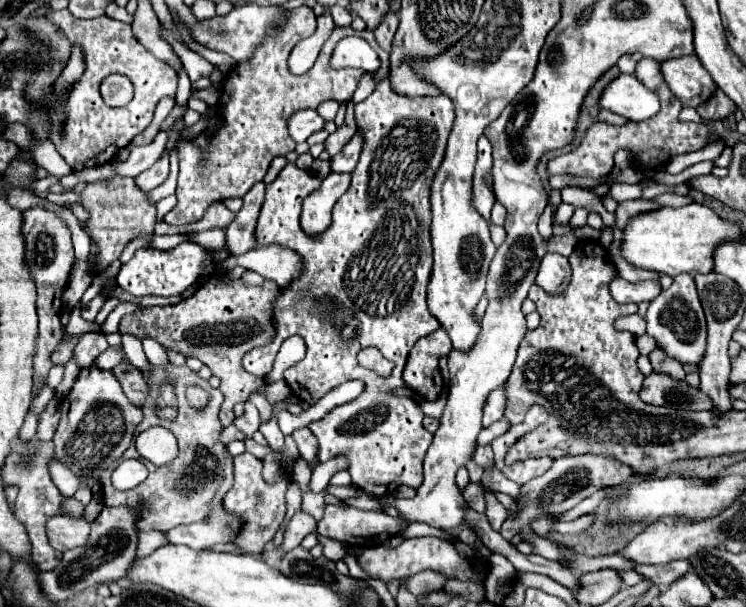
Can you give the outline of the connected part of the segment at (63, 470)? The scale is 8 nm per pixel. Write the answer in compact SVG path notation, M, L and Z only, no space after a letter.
M49 465L49 473L53 483L63 495L73 495L79 489L79 477L73 475L65 465Z

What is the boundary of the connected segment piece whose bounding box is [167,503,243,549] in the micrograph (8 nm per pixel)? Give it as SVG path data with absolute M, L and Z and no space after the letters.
M221 503L219 507L215 505L211 509L207 519L191 525L179 525L167 531L167 539L169 543L187 545L193 549L209 549L215 545L231 543L231 539L235 541L241 525L243 521L237 519L237 515L233 517L233 513L229 513L229 509Z

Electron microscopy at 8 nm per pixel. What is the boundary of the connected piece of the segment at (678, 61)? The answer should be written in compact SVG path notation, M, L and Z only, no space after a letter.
M695 55L661 61L659 69L665 83L683 107L697 107L715 89L715 81Z

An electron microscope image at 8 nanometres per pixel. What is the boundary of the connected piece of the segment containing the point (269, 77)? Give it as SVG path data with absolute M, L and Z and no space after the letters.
M297 7L289 15L289 25L281 27L281 33L273 37L273 41L265 41L261 49L249 59L243 61L223 79L223 95L219 99L219 113L223 121L227 123L219 133L213 135L211 145L201 151L195 147L195 143L183 143L179 145L179 183L177 183L177 205L165 215L165 221L171 225L183 225L193 223L203 217L205 209L213 201L223 201L227 197L243 197L255 183L259 183L273 157L285 155L295 149L295 141L289 135L287 121L289 117L307 107L317 107L319 103L327 99L335 99L339 103L347 103L361 77L367 71L361 69L345 69L345 71L333 71L329 67L329 57L337 45L339 39L347 35L357 35L367 39L371 47L377 51L381 59L381 67L373 71L375 83L383 81L389 73L389 53L383 51L371 29L355 31L351 27L335 27L333 35L325 41L315 65L305 75L291 75L287 69L287 57L289 51L305 37L311 37L315 33L315 13L309 7Z

